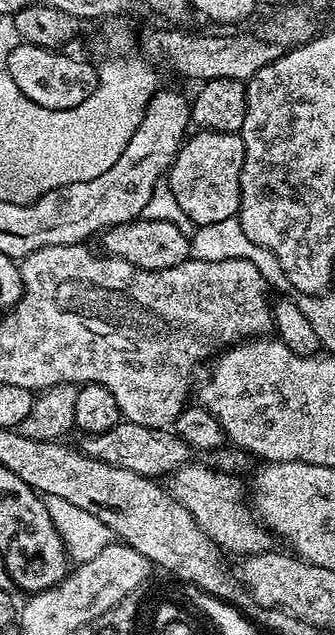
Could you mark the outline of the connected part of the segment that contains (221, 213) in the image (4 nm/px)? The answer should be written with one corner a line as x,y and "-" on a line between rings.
195,131
180,144
179,154
175,156
169,170
169,184
177,207
189,215
192,226
198,227
236,216
239,211
239,192
241,191
241,167
245,163
245,143
239,133
221,131

